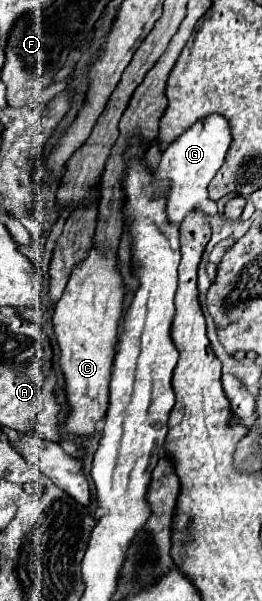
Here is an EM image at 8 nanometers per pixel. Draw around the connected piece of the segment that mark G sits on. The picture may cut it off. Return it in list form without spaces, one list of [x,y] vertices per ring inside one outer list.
[[[210,114],[202,120],[196,120],[172,144],[166,146],[166,150],[162,152],[162,160],[156,168],[156,176],[164,176],[172,180],[172,192],[166,208],[168,218],[172,222],[180,224],[194,210],[202,210],[206,214],[214,214],[218,210],[216,202],[208,198],[206,186],[224,164],[230,144],[232,144],[232,128],[228,120],[222,114]]]

